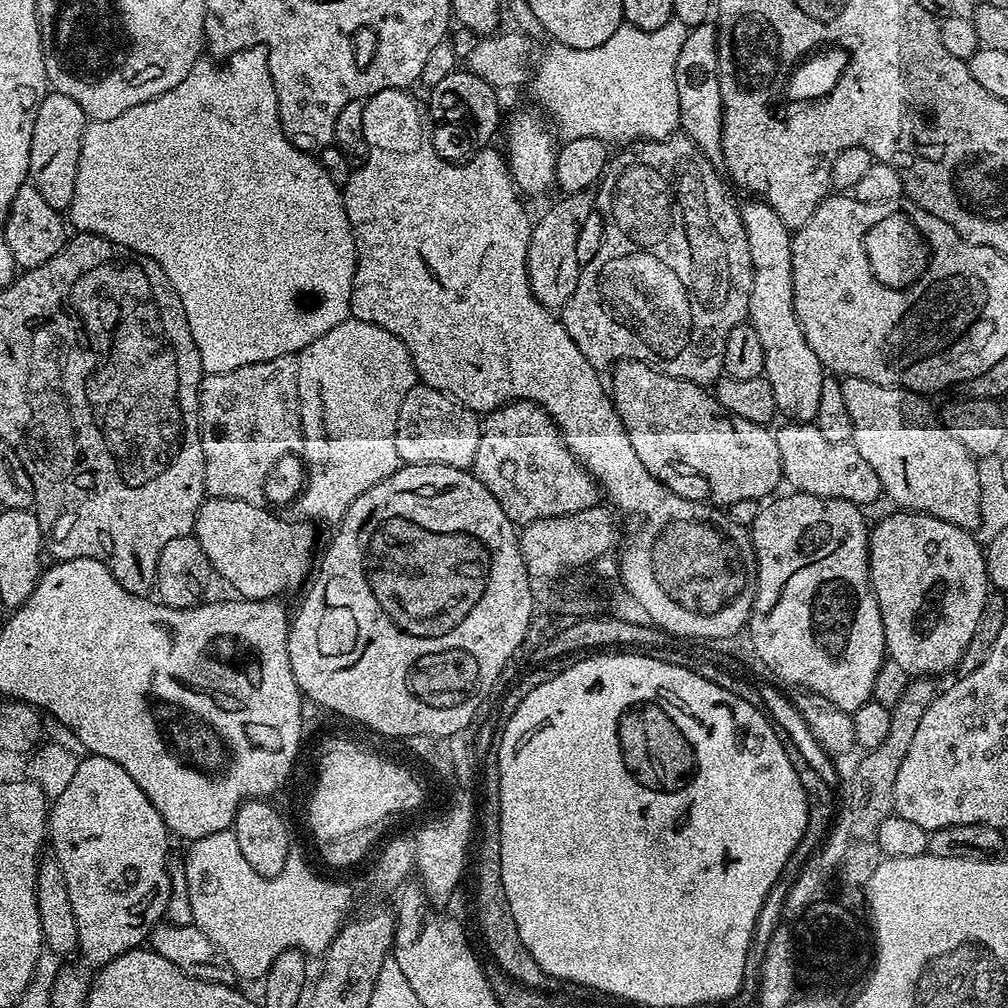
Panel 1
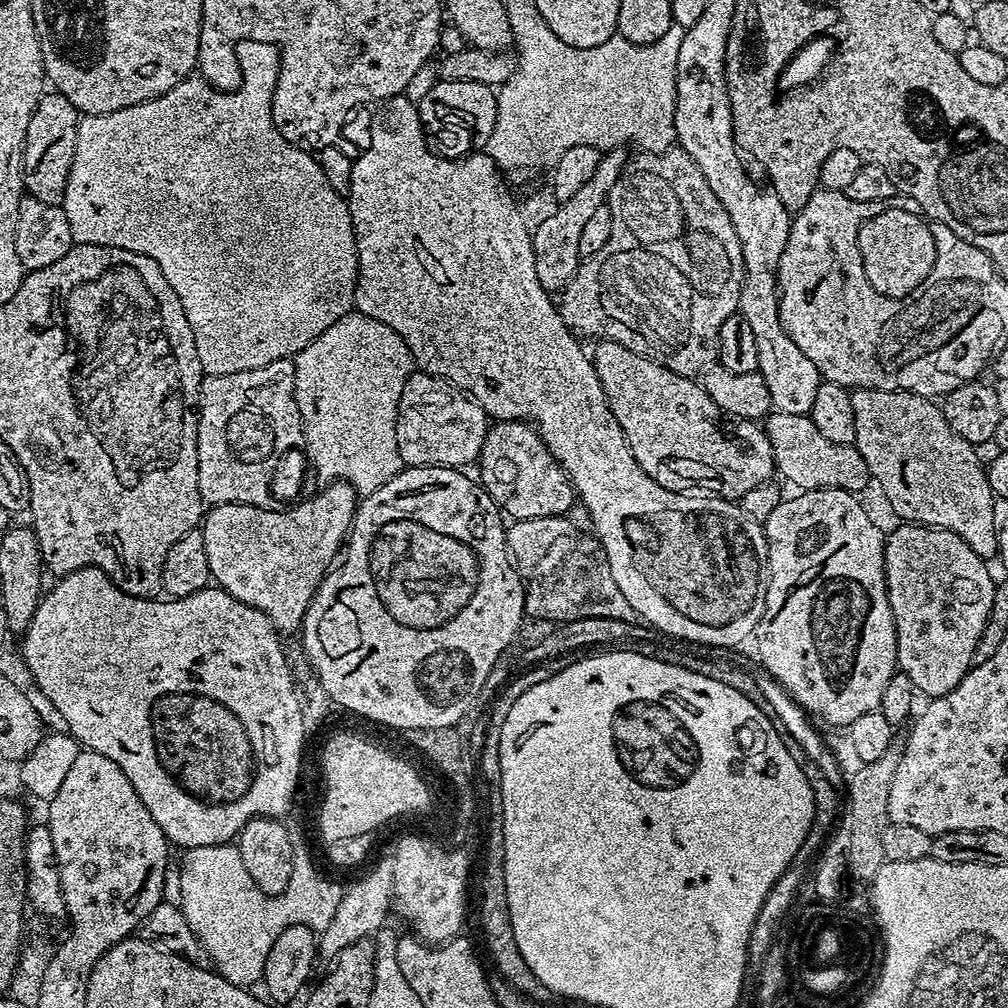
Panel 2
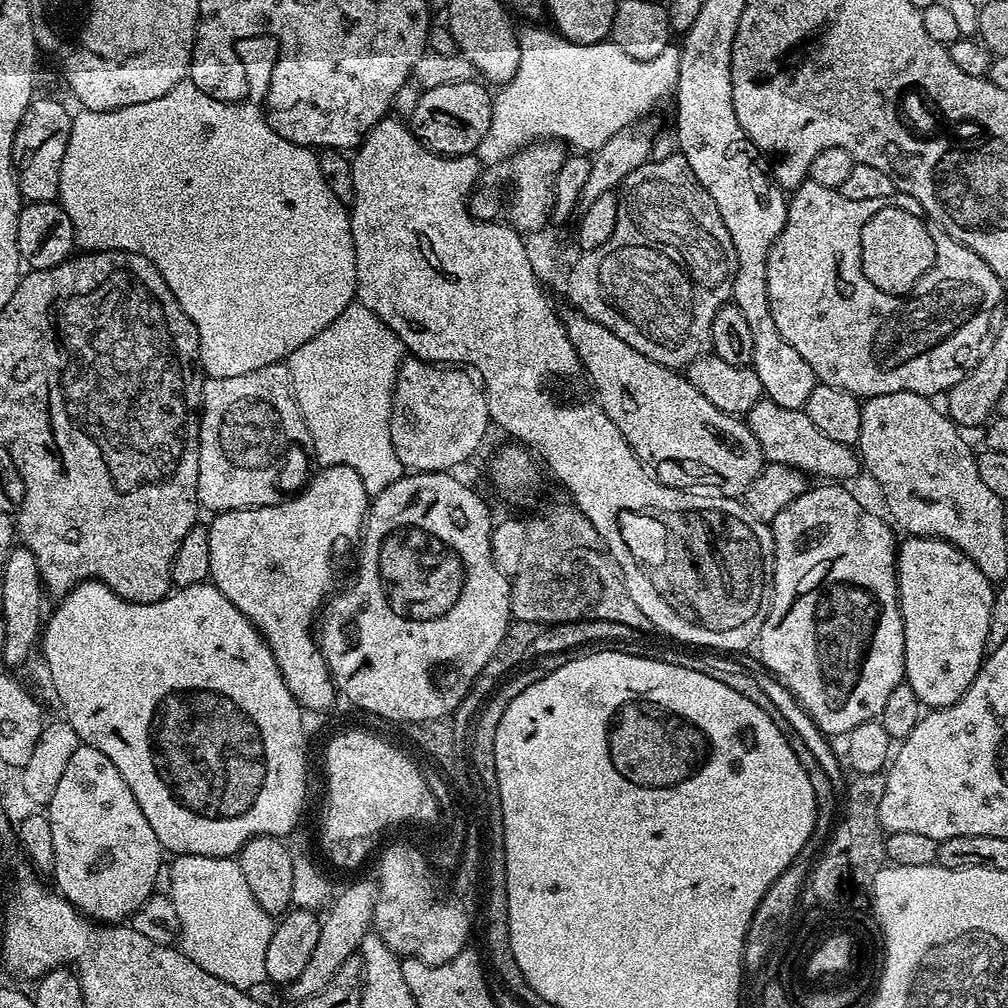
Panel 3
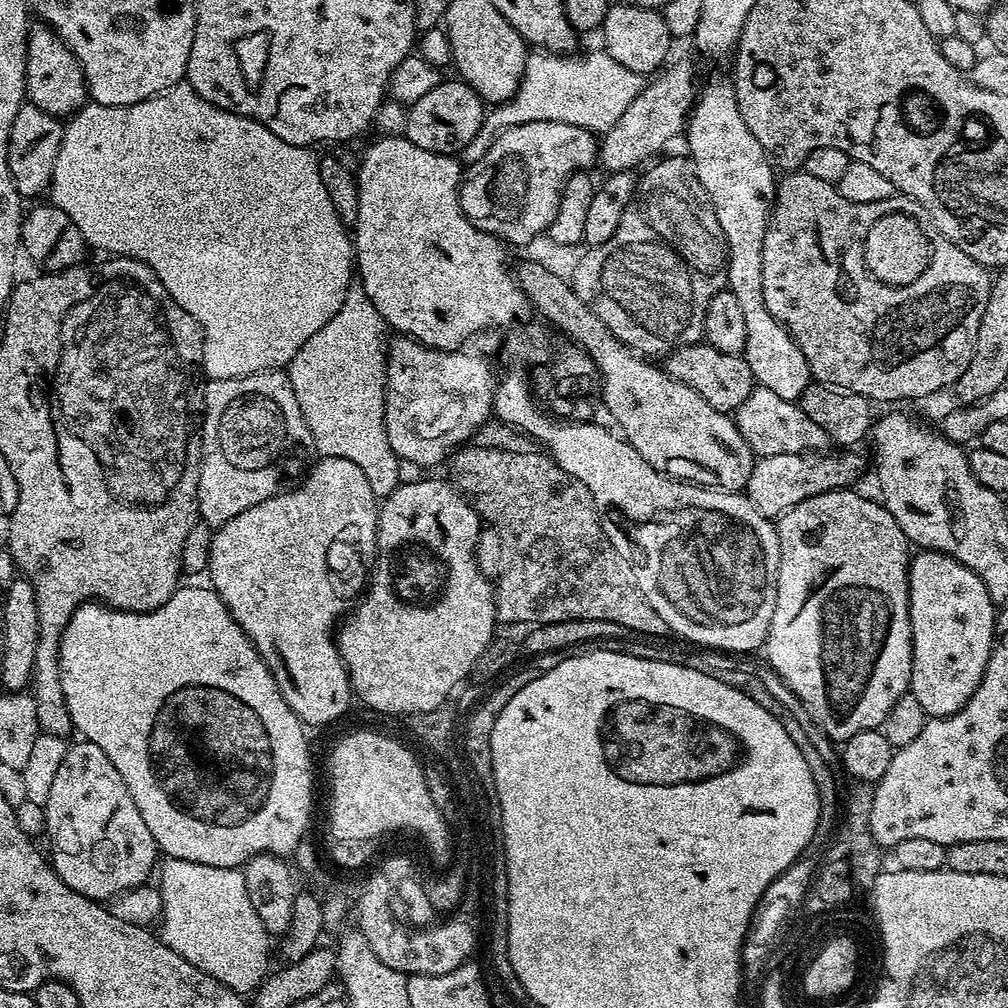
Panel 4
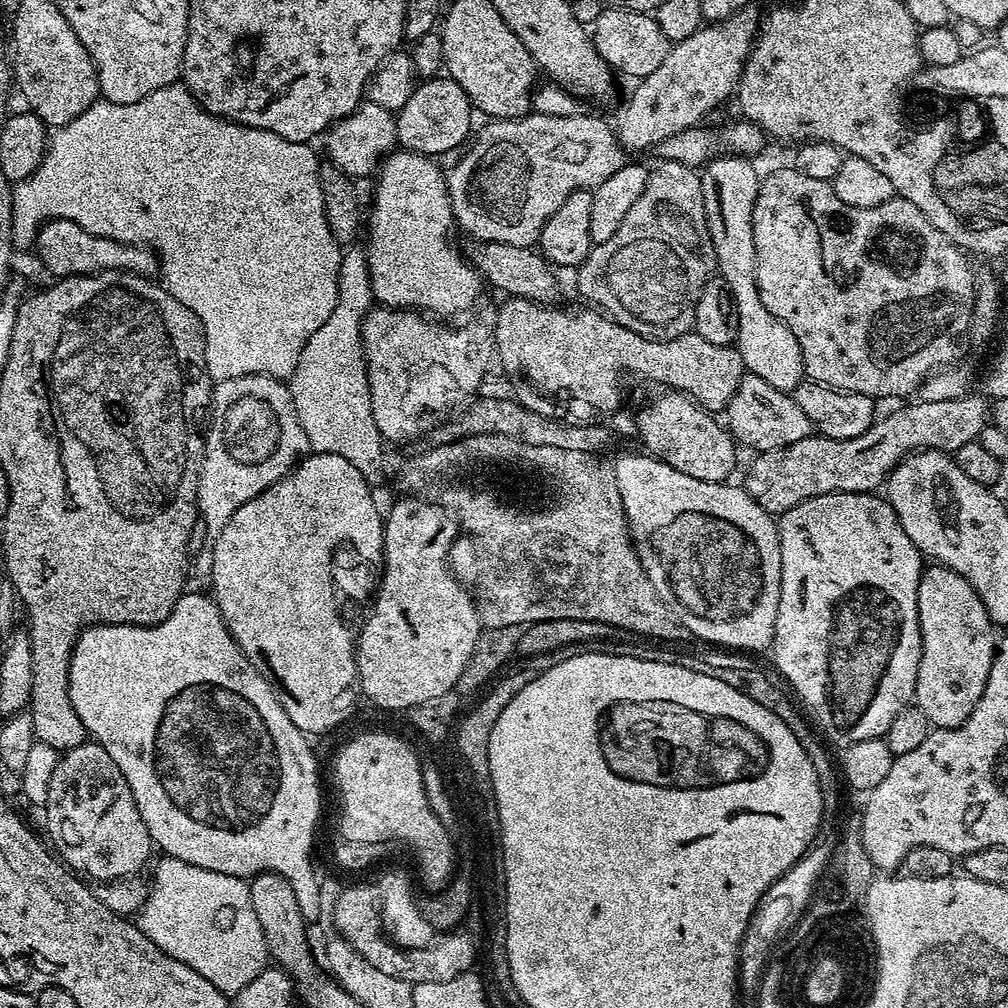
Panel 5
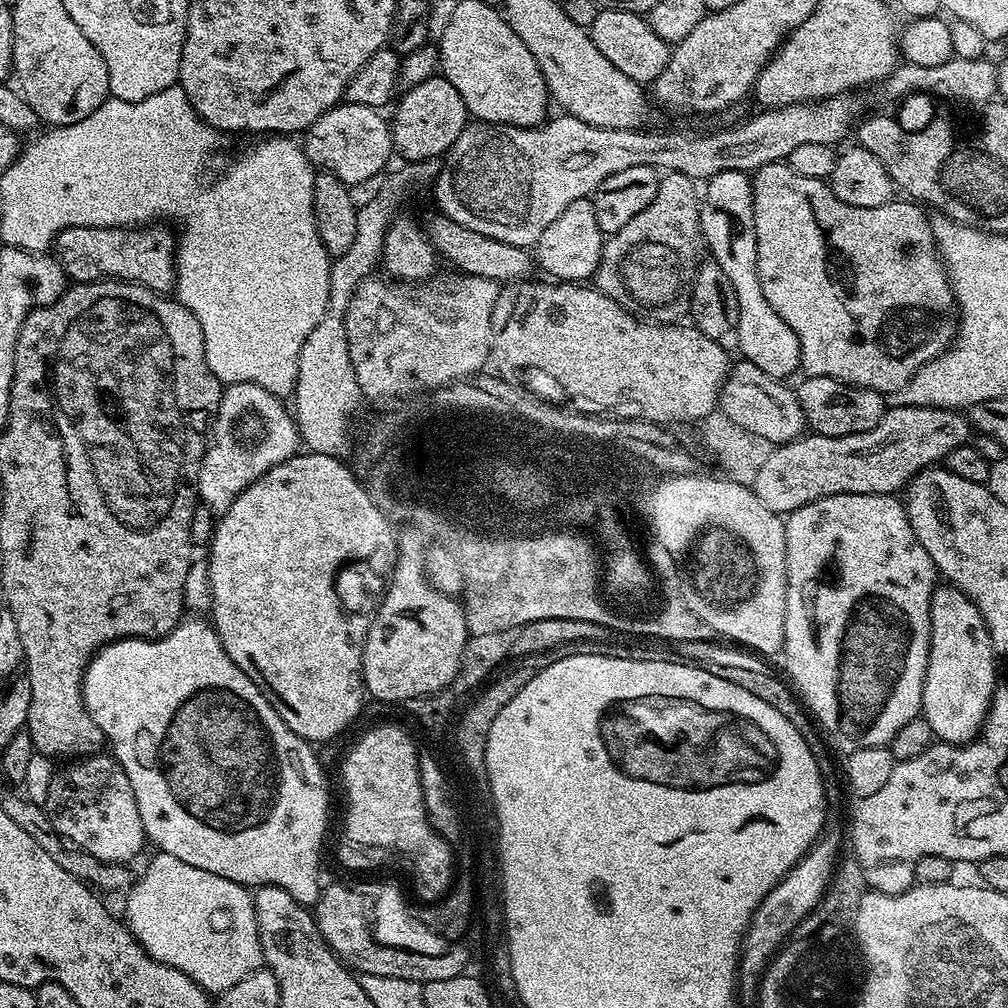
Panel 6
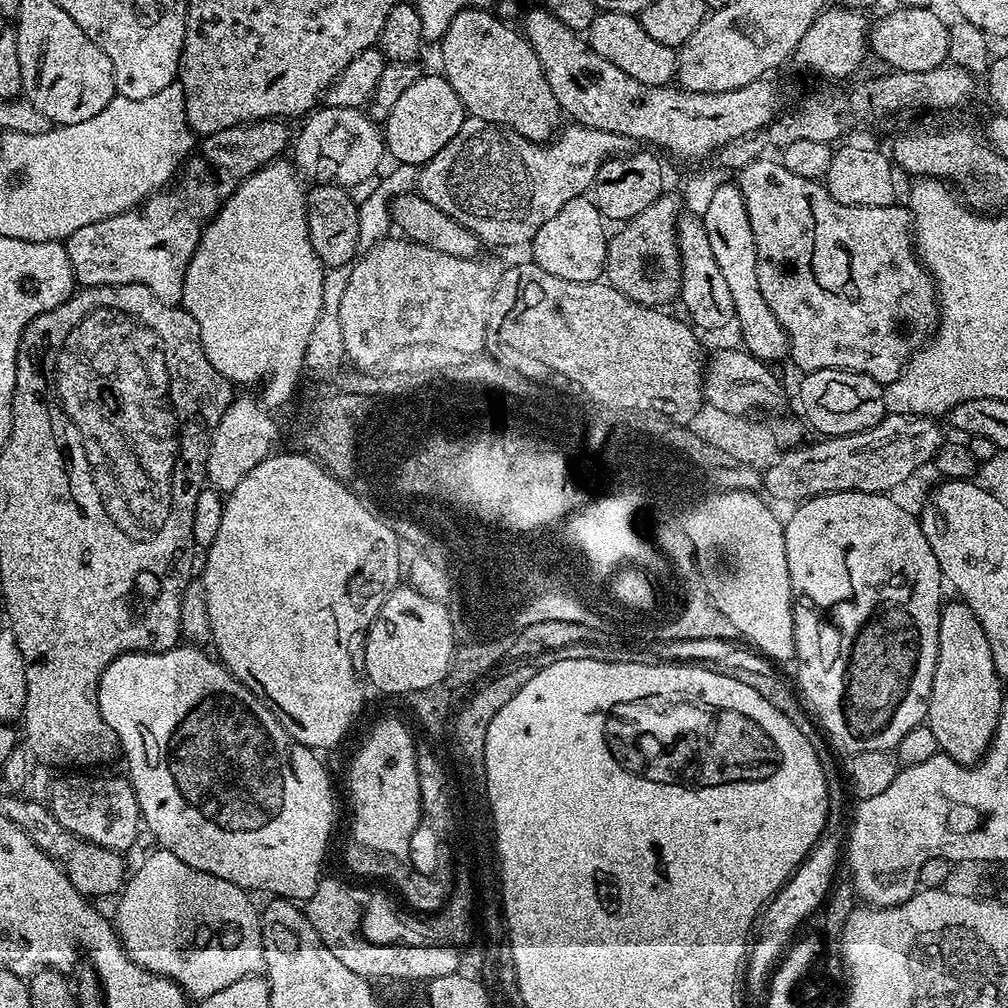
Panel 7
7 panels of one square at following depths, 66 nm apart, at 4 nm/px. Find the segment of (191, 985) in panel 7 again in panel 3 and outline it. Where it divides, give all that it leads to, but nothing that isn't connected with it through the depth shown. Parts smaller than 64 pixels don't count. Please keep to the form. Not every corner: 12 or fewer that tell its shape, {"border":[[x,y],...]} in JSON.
{"border":[[239,859],[170,864],[179,947],[256,990],[273,917]]}

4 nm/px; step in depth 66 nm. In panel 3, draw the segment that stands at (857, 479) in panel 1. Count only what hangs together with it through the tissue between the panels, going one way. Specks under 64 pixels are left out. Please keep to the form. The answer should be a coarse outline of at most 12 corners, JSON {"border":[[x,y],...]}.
{"border":[[761,398],[748,429],[770,464],[824,482],[861,475],[851,444],[826,438],[803,410]]}

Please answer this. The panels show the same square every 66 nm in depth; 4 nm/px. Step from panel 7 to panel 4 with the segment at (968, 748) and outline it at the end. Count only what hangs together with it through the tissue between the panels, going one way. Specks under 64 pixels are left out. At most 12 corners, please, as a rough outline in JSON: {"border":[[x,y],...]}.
{"border":[[908,561],[910,694],[929,718],[970,702],[998,636],[982,578]]}

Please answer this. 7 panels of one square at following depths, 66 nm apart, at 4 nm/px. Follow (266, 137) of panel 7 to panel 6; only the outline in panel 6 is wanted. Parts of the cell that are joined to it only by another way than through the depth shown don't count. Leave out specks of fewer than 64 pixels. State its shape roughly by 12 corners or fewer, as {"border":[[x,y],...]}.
{"border":[[168,226],[67,228],[65,277],[127,280],[168,294],[177,237]]}

